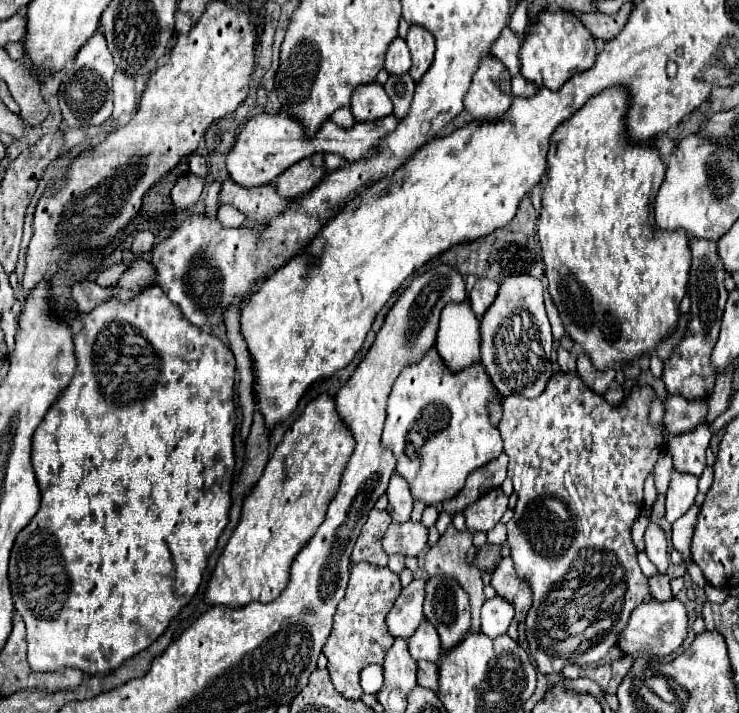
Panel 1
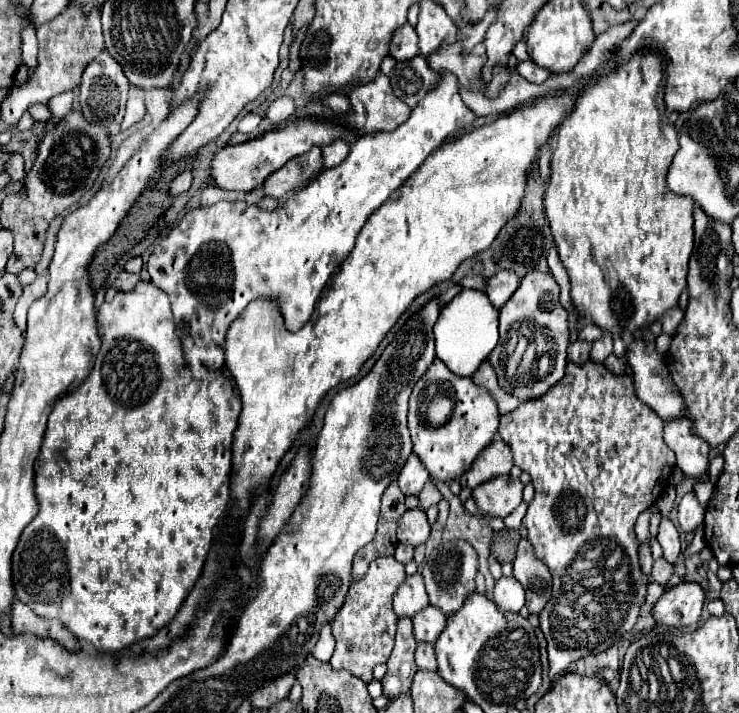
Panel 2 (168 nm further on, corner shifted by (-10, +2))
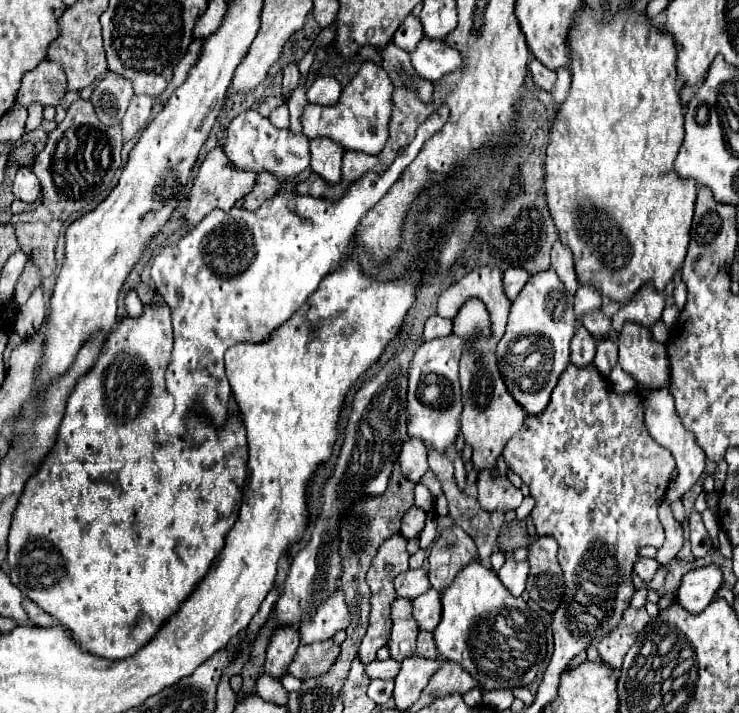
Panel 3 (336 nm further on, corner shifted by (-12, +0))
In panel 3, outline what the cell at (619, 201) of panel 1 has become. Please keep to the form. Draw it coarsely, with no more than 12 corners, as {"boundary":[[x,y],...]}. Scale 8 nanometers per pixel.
{"boundary":[[582,5],[546,205],[578,285],[680,271],[672,37]]}

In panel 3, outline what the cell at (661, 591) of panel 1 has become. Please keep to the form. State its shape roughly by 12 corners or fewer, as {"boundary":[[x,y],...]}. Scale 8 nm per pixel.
{"boundary":[[638,559],[634,573],[644,581],[656,575],[660,563],[656,559]]}

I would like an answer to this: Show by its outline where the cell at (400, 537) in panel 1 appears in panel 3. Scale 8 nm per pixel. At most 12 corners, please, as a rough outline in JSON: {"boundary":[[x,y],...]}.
{"boundary":[[418,507],[406,511],[400,533],[406,539],[418,537],[426,513]]}

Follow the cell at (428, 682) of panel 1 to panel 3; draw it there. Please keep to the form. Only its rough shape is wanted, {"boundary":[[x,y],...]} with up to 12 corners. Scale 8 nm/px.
{"boundary":[[420,631],[416,655],[436,659],[434,635]]}

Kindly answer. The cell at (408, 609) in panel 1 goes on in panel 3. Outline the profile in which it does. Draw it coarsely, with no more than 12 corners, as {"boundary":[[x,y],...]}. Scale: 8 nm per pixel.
{"boundary":[[424,569],[394,579],[398,597],[414,601],[430,589]]}

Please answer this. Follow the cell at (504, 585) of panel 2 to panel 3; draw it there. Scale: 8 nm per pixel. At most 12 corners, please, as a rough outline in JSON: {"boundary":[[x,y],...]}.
{"boundary":[[506,559],[498,577],[512,595],[522,595],[526,561]]}

